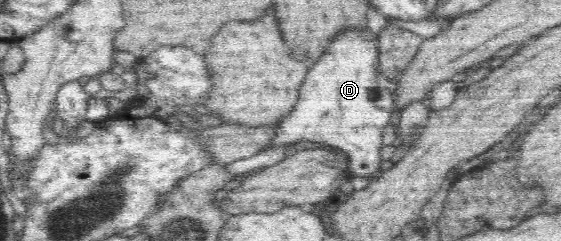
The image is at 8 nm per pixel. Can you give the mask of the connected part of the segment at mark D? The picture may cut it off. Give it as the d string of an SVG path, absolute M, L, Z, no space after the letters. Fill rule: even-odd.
M368 29L363 35L339 35L329 51L309 69L307 81L301 87L297 105L289 117L278 123L276 134L268 147L293 145L303 141L317 142L341 149L349 159L349 169L359 177L375 179L373 175L381 169L384 145L381 142L383 128L396 118L394 96L387 88L379 87L377 75L380 50L375 45L375 35Z

